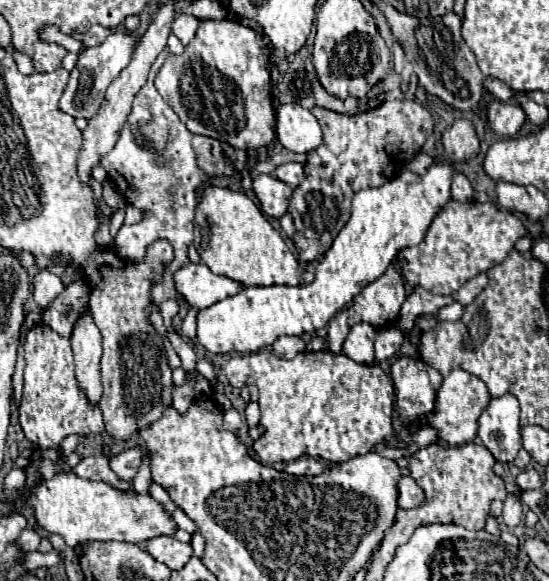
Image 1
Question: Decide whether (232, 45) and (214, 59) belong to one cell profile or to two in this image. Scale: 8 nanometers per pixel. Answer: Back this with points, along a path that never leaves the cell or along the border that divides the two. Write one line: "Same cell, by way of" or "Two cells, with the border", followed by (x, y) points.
Same cell, by way of (223, 54)

